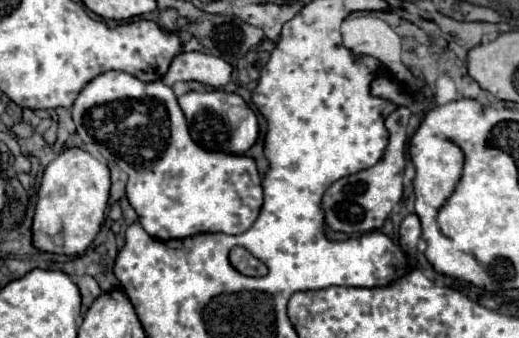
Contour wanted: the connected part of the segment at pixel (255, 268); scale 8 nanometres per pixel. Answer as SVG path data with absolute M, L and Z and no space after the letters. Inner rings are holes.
M242 246L230 250L230 262L238 272L246 276L266 276L266 266L262 262L256 262L256 258Z

